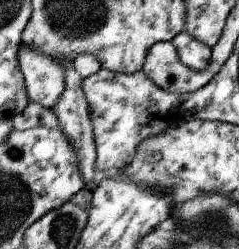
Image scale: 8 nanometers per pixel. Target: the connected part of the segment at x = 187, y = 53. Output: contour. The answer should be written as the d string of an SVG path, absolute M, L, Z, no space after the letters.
M185 31L171 42L175 45L181 62L191 70L204 71L208 68L212 58L212 48L209 48L205 43L199 42Z

